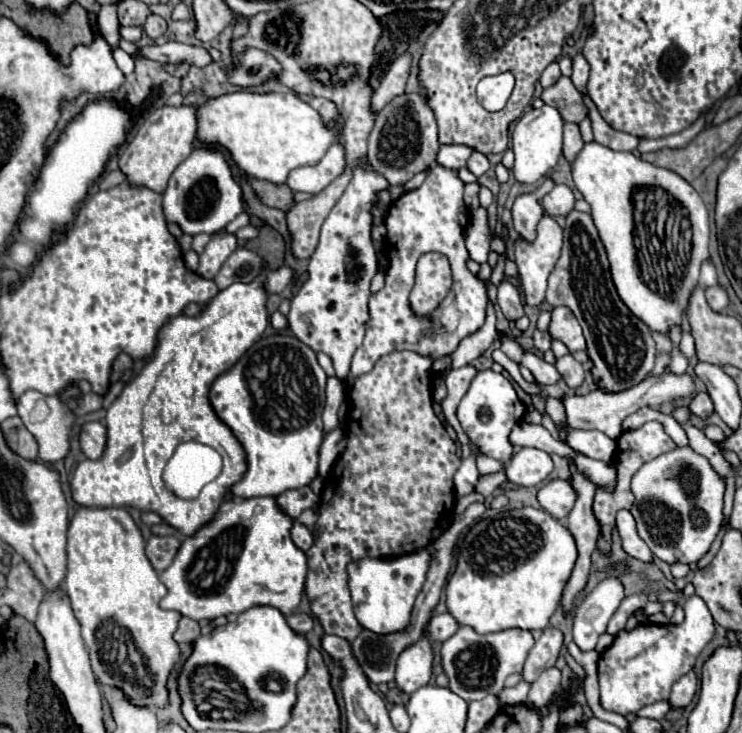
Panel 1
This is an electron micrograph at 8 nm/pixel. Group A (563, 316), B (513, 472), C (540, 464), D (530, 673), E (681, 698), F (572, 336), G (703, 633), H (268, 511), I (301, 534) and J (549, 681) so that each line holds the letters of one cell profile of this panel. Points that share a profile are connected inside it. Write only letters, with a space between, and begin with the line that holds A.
A F
B C
D
E
G
H
I
J

